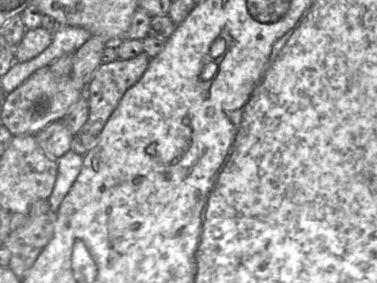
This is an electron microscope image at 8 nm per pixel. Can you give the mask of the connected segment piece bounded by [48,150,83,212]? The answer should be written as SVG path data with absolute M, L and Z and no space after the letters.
M69 150L57 160L57 176L52 194L48 198L50 208L57 212L75 180L77 179L82 165L83 156Z

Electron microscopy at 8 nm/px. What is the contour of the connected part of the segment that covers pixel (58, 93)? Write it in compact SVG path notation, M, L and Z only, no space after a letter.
M44 66L35 71L15 90L5 95L1 124L13 136L36 135L50 123L63 119L68 109L83 96L85 96L85 91L70 75L56 76L49 66Z

